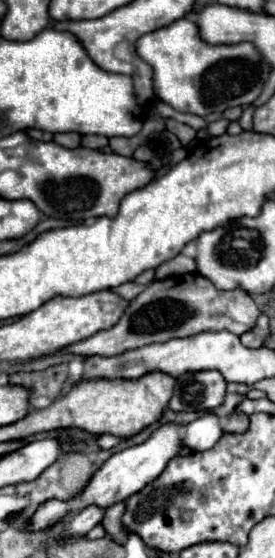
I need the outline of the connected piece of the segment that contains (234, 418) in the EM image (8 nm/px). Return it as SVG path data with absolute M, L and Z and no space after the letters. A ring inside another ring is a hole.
M234 411L226 417L226 421L222 421L222 429L226 433L244 433L248 429L248 425L250 425L248 415L242 411Z

